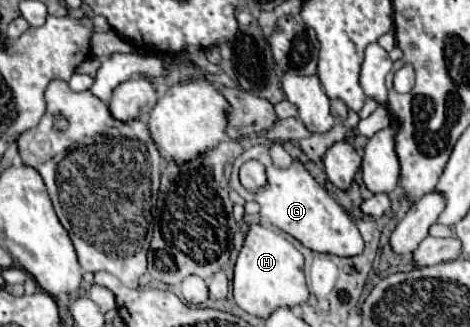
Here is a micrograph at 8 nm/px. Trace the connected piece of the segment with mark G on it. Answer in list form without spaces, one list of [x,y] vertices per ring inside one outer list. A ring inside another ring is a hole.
[[[252,146],[244,150],[244,154],[234,162],[232,178],[230,178],[232,188],[242,194],[246,200],[256,200],[260,204],[260,214],[270,220],[272,226],[288,232],[296,240],[300,240],[306,248],[314,252],[324,252],[324,254],[336,254],[336,256],[356,256],[364,250],[364,240],[354,226],[350,214],[340,206],[336,198],[332,198],[302,166],[300,160],[294,160],[290,168],[282,170],[276,168],[268,156],[266,146]],[[248,160],[258,160],[266,168],[266,186],[260,192],[248,192],[238,178],[238,170],[242,164]]]

